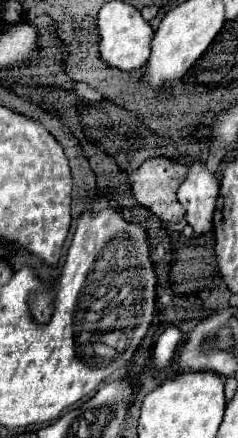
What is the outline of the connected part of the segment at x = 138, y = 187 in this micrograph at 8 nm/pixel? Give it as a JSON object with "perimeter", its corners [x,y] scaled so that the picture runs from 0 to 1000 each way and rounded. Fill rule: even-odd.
{"perimeter":[[[618,363],[559,395],[559,445],[676,505],[761,505],[777,477],[752,468],[735,441],[777,409],[777,395],[786,381],[735,363]]]}

